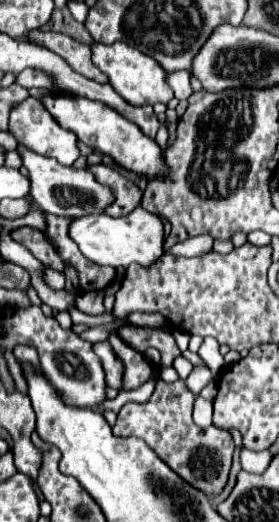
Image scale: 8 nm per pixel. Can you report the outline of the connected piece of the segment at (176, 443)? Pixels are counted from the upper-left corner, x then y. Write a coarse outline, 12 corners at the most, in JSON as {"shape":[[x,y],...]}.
{"shape":[[183,380],[127,402],[115,436],[145,440],[187,484],[217,496],[233,438],[199,428]]}

